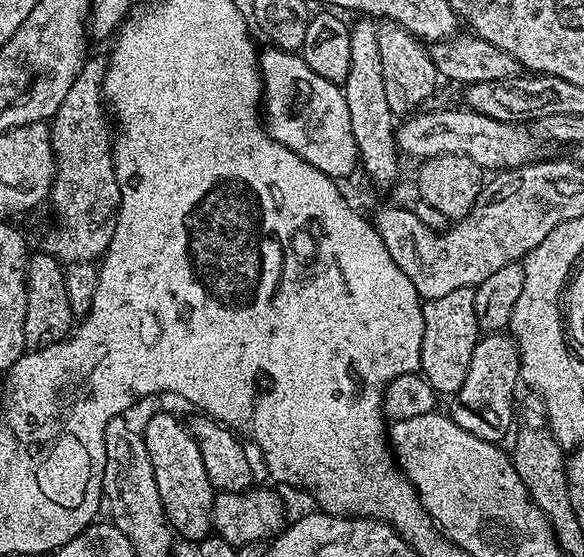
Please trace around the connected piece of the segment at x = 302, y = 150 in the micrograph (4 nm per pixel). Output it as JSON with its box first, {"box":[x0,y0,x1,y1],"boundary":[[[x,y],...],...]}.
{"box":[259,47,359,181],"boundary":[[[276,47],[268,49],[259,57],[268,133],[327,177],[342,181],[359,167],[359,152],[342,88],[312,71],[300,54]]]}

